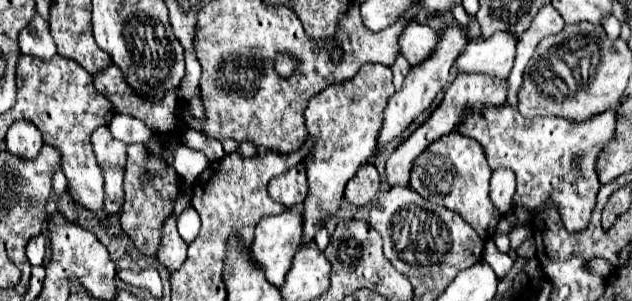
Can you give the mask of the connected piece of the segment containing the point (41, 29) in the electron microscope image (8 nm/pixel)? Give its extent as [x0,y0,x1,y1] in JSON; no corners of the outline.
[18,16,56,60]

